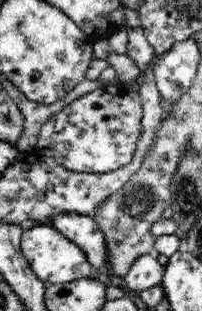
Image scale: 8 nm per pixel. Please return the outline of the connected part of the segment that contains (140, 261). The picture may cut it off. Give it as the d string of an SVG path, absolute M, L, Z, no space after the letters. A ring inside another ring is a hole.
M157 253L140 255L131 264L129 271L124 275L127 282L126 290L129 295L135 295L144 289L162 283L165 275L165 266L157 260Z

